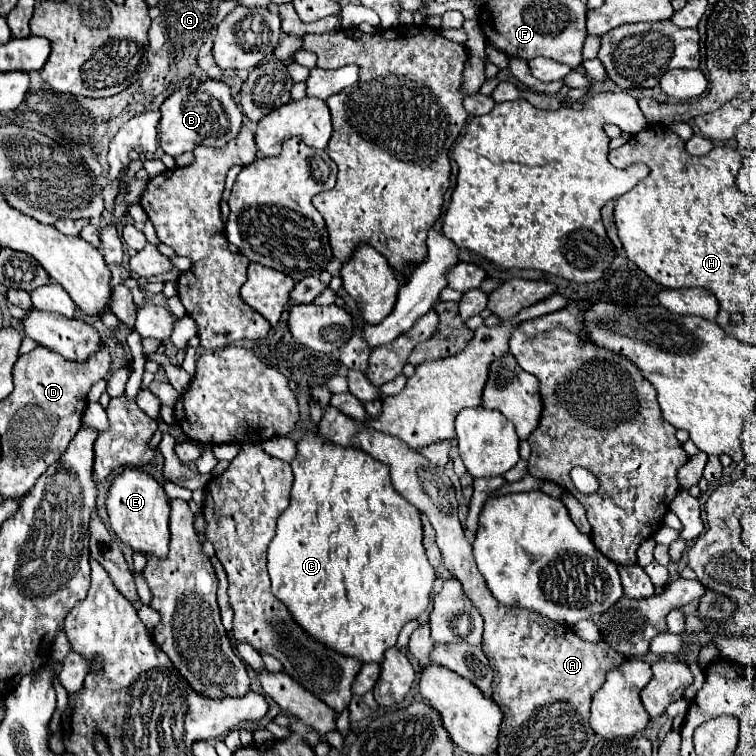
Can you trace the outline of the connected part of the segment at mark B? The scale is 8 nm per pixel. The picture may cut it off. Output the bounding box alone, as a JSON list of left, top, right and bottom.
[159,79,243,157]

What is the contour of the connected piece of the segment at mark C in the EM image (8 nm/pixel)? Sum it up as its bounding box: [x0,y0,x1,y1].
[267,431,435,663]

